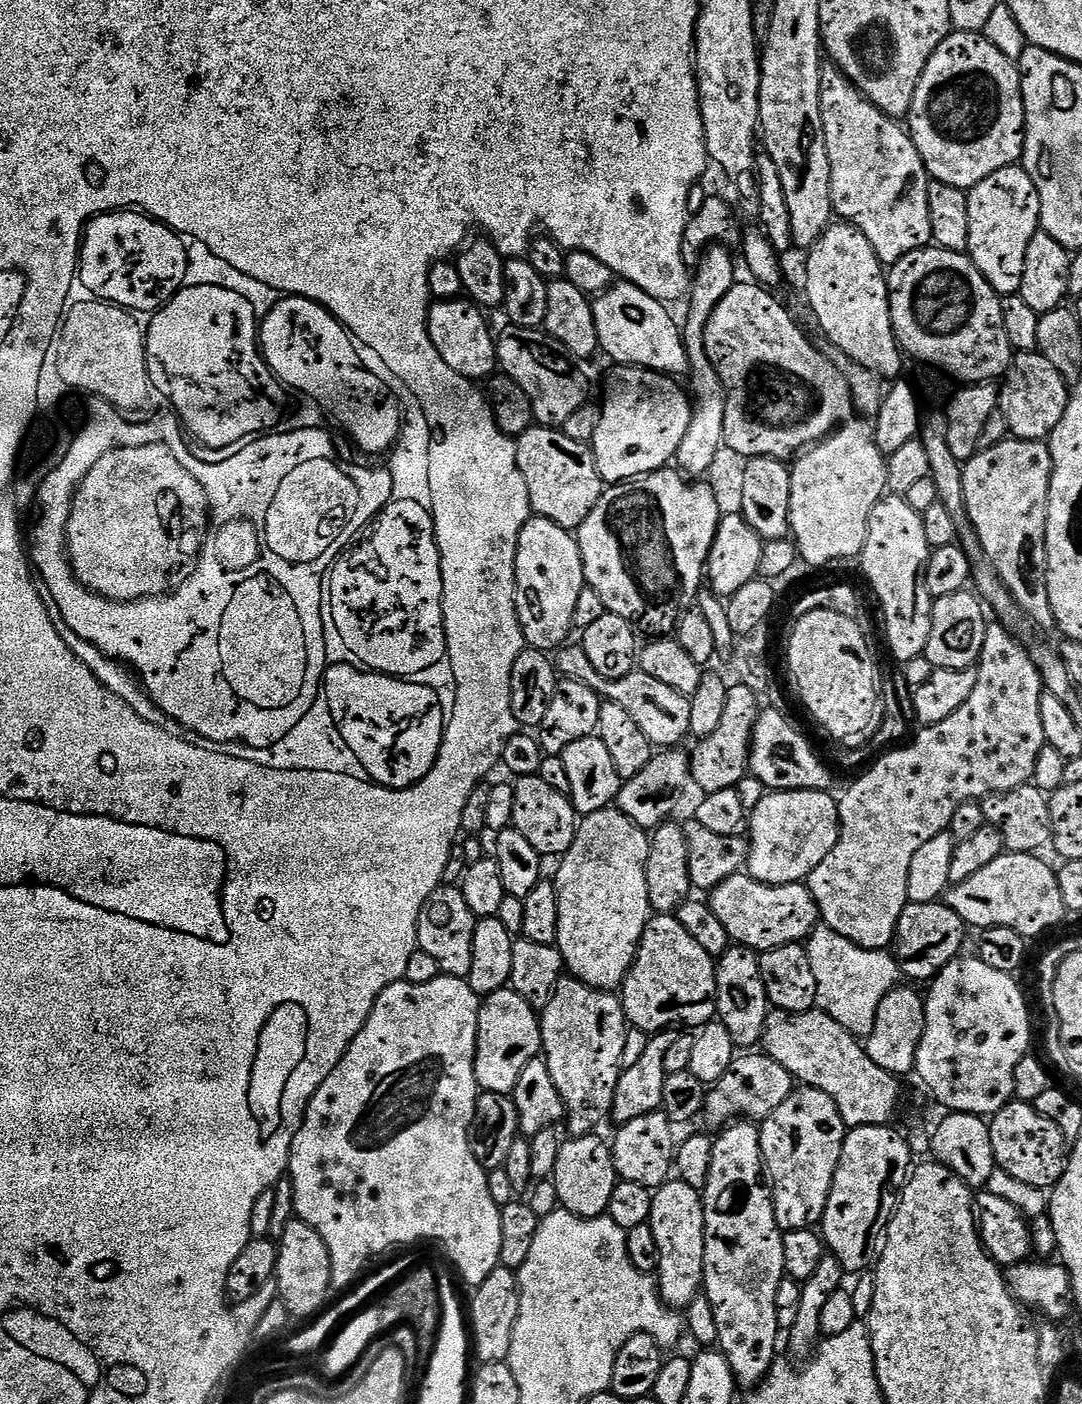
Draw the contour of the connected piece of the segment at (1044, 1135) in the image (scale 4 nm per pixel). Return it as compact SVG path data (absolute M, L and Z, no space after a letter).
M1013 1099L1011 1104L1002 1106L1002 1110L991 1117L988 1129L990 1146L994 1146L994 1158L999 1171L1030 1186L1045 1190L1055 1188L1064 1173L1066 1141L1062 1130L1058 1130L1050 1118L1042 1118L1042 1114L1038 1114L1035 1103Z

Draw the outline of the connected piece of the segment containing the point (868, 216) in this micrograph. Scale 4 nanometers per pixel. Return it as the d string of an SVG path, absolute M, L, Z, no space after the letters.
M824 66L820 69L820 117L822 118L822 130L824 131L824 141L826 142L826 154L830 158L830 198L832 199L833 213L841 221L847 222L852 227L859 230L866 238L866 242L870 242L870 246L874 250L874 254L879 258L880 263L885 266L891 266L898 263L902 257L911 252L917 252L920 248L927 248L932 244L932 231L930 230L930 204L928 202L928 181L930 179L928 172L924 168L922 158L918 154L918 150L914 146L911 135L903 127L900 128L895 119L886 114L882 114L882 110L878 110L878 106L874 106L863 94L849 82L839 68L835 66Z

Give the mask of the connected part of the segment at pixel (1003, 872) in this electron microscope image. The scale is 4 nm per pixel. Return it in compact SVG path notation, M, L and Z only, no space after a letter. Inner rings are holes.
M1005 851L990 866L982 866L978 874L966 878L966 882L949 887L946 902L950 910L972 930L1009 928L1025 938L1042 935L1066 916L1066 909L1057 869L1040 858L1031 852Z

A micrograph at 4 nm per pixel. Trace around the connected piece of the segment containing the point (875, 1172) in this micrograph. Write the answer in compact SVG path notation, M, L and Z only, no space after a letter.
M875 1124L851 1129L845 1135L840 1161L834 1174L834 1182L830 1190L830 1198L826 1202L826 1210L822 1221L822 1239L827 1251L838 1258L845 1273L859 1274L871 1269L875 1265L881 1247L884 1243L884 1234L888 1230L888 1222L892 1218L900 1189L904 1187L908 1173L914 1164L912 1149L902 1135L895 1132L895 1127Z

